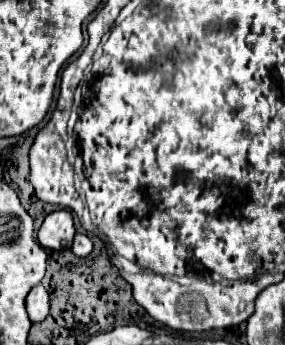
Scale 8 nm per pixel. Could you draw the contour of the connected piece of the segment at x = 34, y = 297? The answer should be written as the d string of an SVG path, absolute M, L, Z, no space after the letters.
M42 285L32 287L32 291L26 297L26 309L28 309L28 315L30 315L32 323L44 321L48 317L48 311L50 311L50 303L48 301L50 301L48 299L48 291Z

